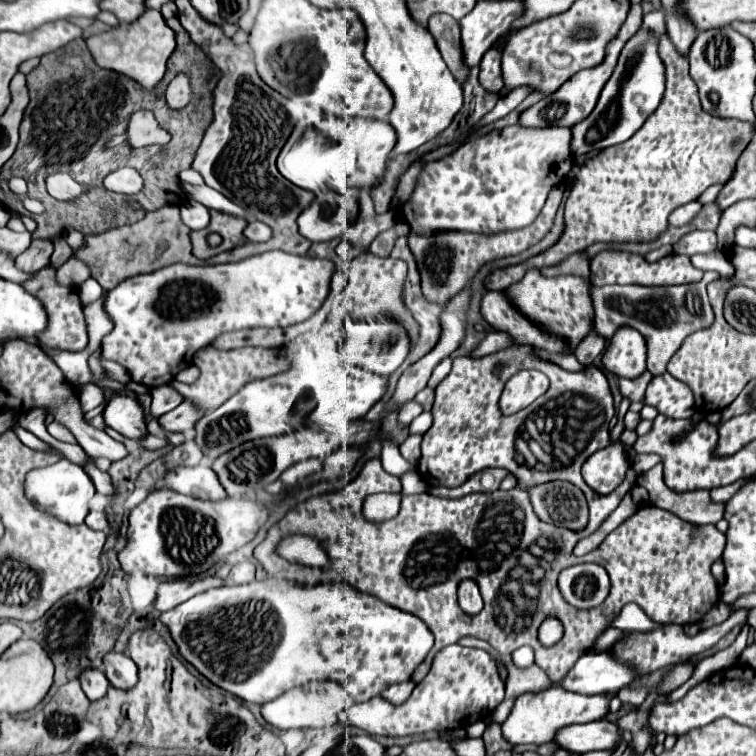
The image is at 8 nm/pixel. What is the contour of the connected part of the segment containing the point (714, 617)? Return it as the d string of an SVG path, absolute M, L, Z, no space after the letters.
M720 601L712 611L708 611L708 613L704 615L704 621L700 623L700 627L706 629L706 627L712 627L712 625L716 625L716 623L724 623L730 615L732 615L732 605Z

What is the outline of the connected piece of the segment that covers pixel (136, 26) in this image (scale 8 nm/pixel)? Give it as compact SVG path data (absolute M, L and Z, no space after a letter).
M148 9L148 13L144 13L140 17L140 21L134 21L132 25L120 23L116 29L112 29L108 33L88 37L86 43L100 67L118 71L118 73L134 79L144 89L154 89L166 75L166 63L176 49L176 35L166 25L160 11Z

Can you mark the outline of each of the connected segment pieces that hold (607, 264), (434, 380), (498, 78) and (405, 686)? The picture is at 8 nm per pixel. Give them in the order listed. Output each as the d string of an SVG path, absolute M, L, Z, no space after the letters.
M600 253L590 262L592 285L642 285L642 287L664 287L664 285L684 285L698 283L702 271L698 271L686 255L669 254L656 263L648 263L644 257L635 253Z
M444 359L444 361L434 369L434 373L432 373L430 381L428 381L428 387L434 389L434 387L436 387L436 385L450 373L450 367L452 367L452 359Z
M492 47L480 61L480 83L490 91L500 91L504 87L500 69L500 47Z
M404 681L404 683L396 683L392 685L388 691L382 693L382 697L386 697L390 703L404 703L410 695L412 695L412 689L414 689L414 683L412 681Z

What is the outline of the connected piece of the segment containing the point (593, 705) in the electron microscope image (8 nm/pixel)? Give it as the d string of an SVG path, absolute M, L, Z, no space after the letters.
M552 687L552 689L544 689L544 691L536 691L536 693L530 693L530 691L522 693L514 701L514 707L502 725L502 735L506 741L510 741L514 745L550 743L562 727L602 719L608 713L608 699L610 699L610 695L586 697L586 695L580 695L580 693L562 689L562 687Z

